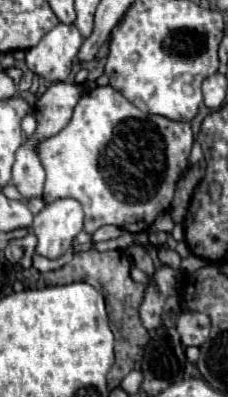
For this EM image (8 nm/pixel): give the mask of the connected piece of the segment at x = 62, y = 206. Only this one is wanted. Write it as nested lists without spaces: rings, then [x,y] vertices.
[[[57,199],[57,201],[45,205],[33,219],[33,235],[37,237],[35,251],[43,257],[57,259],[69,249],[73,237],[81,229],[83,229],[83,207],[75,199]]]

